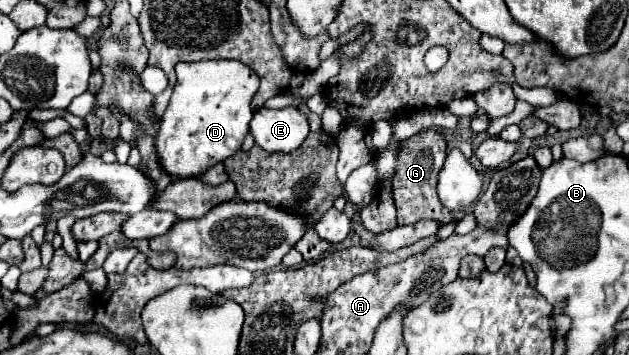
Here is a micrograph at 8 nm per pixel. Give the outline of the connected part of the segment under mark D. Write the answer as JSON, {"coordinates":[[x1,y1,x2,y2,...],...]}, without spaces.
{"coordinates":[[237,60,179,62,173,96,159,122,155,152,161,168,173,180,199,180,211,166,235,156,253,118,251,98,259,88,259,78,249,66]]}

